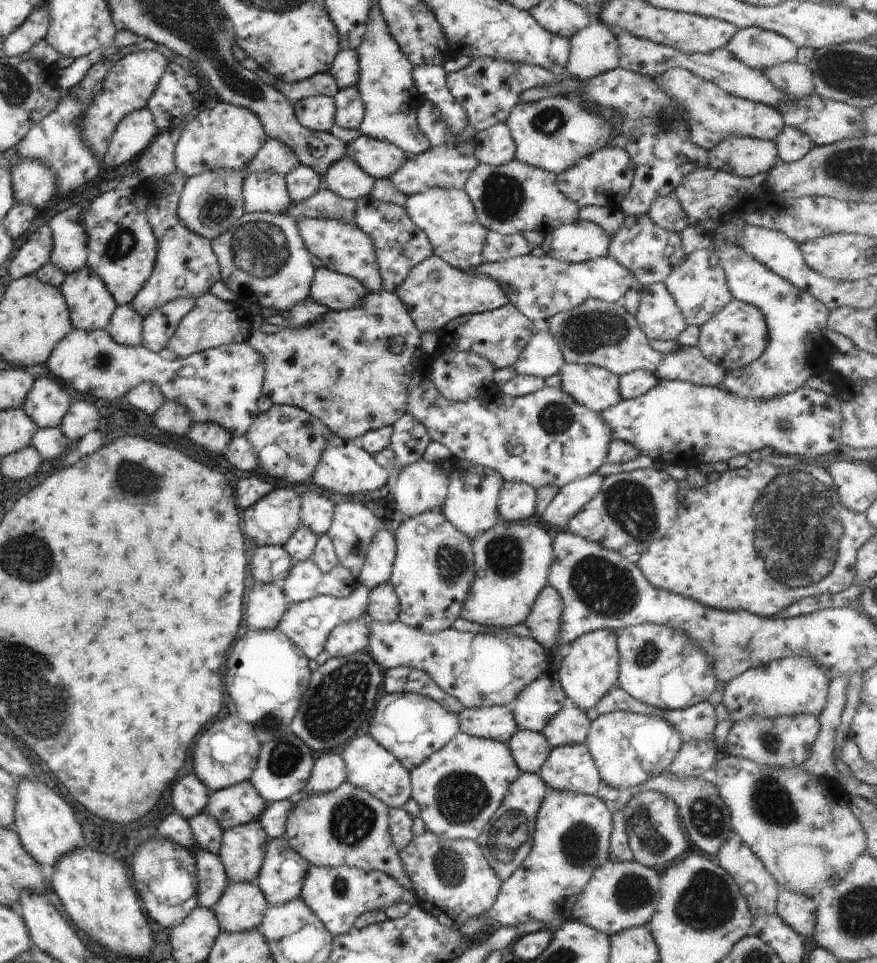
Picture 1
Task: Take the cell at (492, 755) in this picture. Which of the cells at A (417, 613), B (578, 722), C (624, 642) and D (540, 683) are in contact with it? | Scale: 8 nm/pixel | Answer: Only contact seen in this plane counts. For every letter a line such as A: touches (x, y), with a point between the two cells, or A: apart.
A: apart
B: apart
C: apart
D: apart

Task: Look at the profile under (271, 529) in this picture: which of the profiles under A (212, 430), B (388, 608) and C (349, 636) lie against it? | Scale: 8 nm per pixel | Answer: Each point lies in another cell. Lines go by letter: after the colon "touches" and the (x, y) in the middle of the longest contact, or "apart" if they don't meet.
A: apart
B: apart
C: apart

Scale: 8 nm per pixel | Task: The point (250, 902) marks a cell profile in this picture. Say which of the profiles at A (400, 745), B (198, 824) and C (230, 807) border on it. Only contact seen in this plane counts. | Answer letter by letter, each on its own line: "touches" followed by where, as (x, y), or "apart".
A: apart
B: apart
C: apart

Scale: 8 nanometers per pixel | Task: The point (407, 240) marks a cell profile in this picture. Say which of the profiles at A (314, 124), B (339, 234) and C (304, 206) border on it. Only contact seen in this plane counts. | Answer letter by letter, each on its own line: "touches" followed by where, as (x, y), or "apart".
A: apart
B: touches (373, 251)
C: touches (354, 211)

